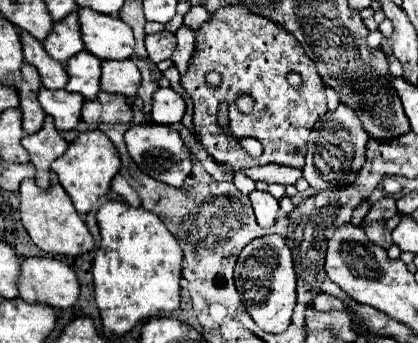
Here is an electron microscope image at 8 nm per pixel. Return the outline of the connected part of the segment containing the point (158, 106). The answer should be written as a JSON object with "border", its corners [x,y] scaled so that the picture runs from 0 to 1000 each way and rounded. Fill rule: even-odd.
{"border":[[[378,257],[364,303],[364,350],[373,362],[421,362],[445,327],[445,297],[411,257]]]}

